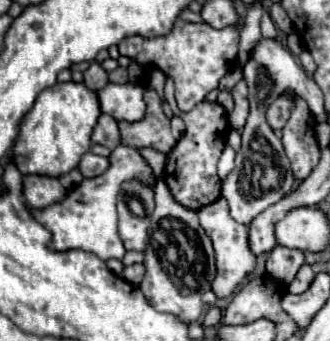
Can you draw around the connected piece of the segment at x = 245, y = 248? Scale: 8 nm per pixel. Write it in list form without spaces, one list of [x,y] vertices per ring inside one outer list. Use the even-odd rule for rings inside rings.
[[[221,196],[215,202],[211,202],[211,206],[203,206],[203,210],[199,210],[199,222],[203,226],[203,230],[211,236],[213,240],[213,248],[215,248],[215,260],[217,260],[217,276],[213,280],[213,292],[217,294],[217,298],[225,298],[231,296],[233,290],[239,286],[239,282],[243,282],[243,278],[255,268],[255,260],[257,256],[251,252],[249,248],[249,226],[247,224],[239,224],[231,218],[229,214],[229,206],[227,200]]]

